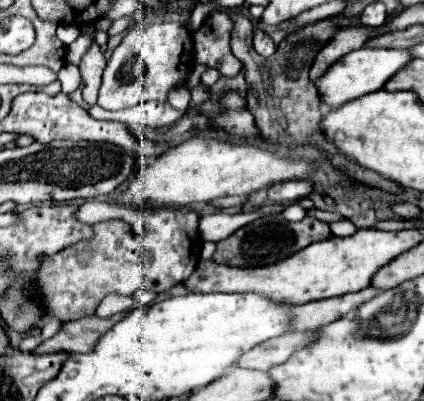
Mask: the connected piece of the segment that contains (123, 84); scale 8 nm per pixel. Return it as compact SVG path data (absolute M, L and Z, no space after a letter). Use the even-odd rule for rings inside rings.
M138 16L136 24L126 32L108 60L102 76L98 106L102 106L104 110L122 110L148 100L164 102L166 94L174 86L178 86L192 68L192 58L184 58L184 54L192 54L192 44L188 42L190 38L190 32L180 22L166 22L160 18L148 20L146 16ZM134 56L144 62L144 70L134 72Z

